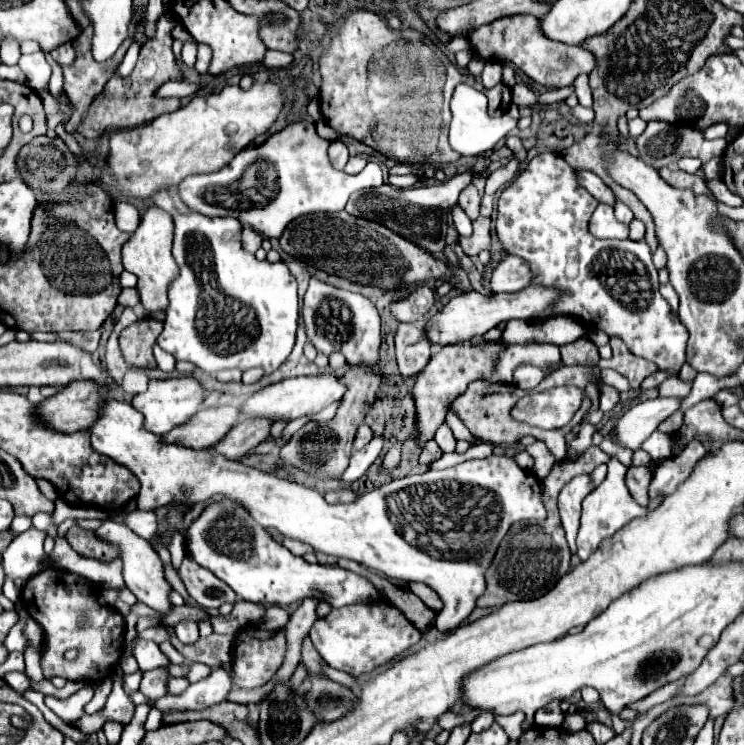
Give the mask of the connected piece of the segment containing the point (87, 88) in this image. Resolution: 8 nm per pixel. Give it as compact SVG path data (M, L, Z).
M89 27L73 41L73 49L75 49L75 61L71 65L61 65L61 71L65 79L63 89L69 101L75 105L75 113L67 123L67 129L75 131L77 121L81 121L89 103L93 101L95 95L101 93L103 85L111 79L111 75L115 73L125 55L117 53L111 61L105 63L93 61L89 53Z

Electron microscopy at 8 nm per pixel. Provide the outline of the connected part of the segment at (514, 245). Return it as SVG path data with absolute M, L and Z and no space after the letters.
M541 153L533 157L517 179L501 193L497 201L497 225L495 231L503 243L503 249L511 255L519 255L529 263L535 273L533 283L545 287L557 287L563 291L563 297L557 307L543 315L571 315L579 319L587 329L603 329L607 335L617 335L625 345L639 357L657 363L659 369L679 371L685 363L687 347L687 329L681 325L677 313L671 311L669 303L659 293L657 269L651 259L651 249L645 241L601 241L587 231L587 223L599 201L589 197L577 181L573 181L573 167L565 163L561 155Z

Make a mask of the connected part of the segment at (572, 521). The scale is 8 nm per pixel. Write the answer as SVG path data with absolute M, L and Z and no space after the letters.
M577 475L573 477L561 491L557 497L557 505L559 505L559 515L561 515L561 523L563 529L567 533L567 541L569 541L569 549L571 553L575 553L575 537L579 531L579 515L581 515L581 501L585 495L589 495L593 491L593 481L591 475Z

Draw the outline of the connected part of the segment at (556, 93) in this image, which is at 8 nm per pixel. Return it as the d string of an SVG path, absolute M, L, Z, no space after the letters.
M551 89L549 93L541 95L539 101L541 103L557 103L557 101L561 101L561 99L569 97L569 95L571 95L571 89Z

